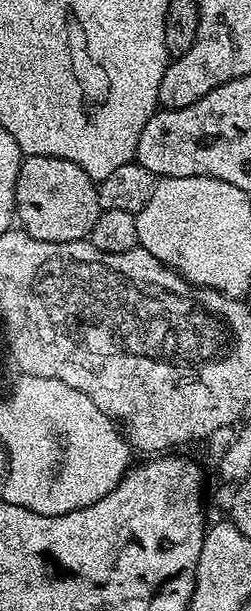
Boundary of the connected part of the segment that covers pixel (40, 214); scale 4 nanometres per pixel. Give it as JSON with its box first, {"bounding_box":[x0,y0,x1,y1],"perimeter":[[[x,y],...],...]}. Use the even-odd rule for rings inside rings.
{"bounding_box":[16,157,102,243],"perimeter":[[[24,157],[21,160],[16,184],[16,215],[19,228],[34,239],[50,243],[83,241],[91,234],[100,212],[102,210],[98,199],[97,182],[92,181],[90,175],[86,175],[86,171],[78,167],[78,163],[70,163],[57,157]]]}

